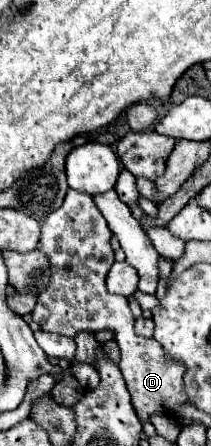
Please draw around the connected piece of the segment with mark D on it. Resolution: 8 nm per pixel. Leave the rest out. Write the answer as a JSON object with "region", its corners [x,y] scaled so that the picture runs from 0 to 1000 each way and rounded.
{"region":[[[332,424],[294,464],[237,478],[199,500],[199,536],[180,558],[237,585],[237,635],[180,661],[152,715],[209,742],[313,756],[360,756],[379,742],[455,747],[521,738],[578,791],[569,832],[626,886],[626,908],[654,935],[701,944],[720,926],[825,930],[825,913],[891,899],[863,859],[872,823],[777,805],[777,783],[730,760],[654,756],[635,747],[635,706],[607,688],[607,670],[588,661],[531,661],[502,648],[502,617],[540,590],[521,531],[531,518],[483,491],[483,478],[436,442]]]}

